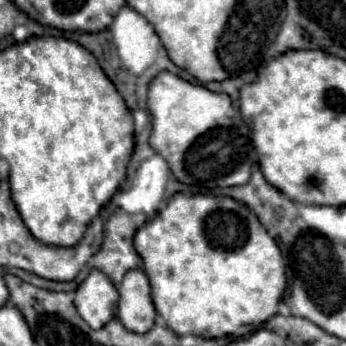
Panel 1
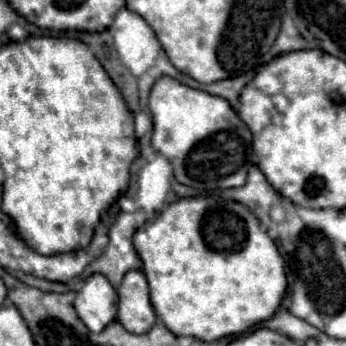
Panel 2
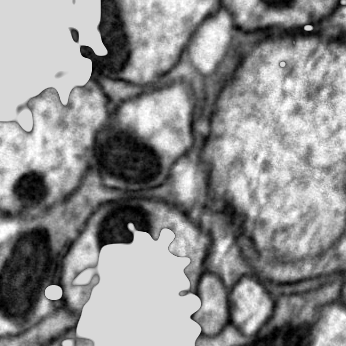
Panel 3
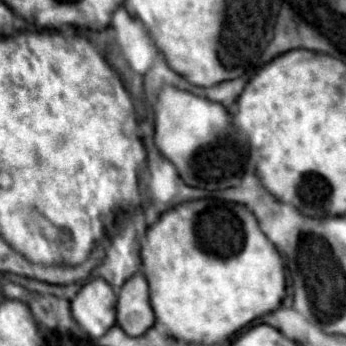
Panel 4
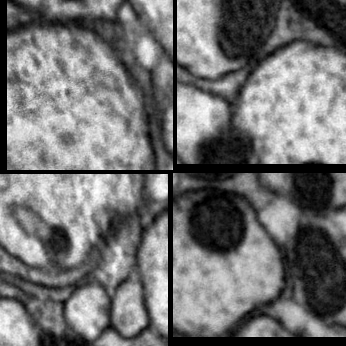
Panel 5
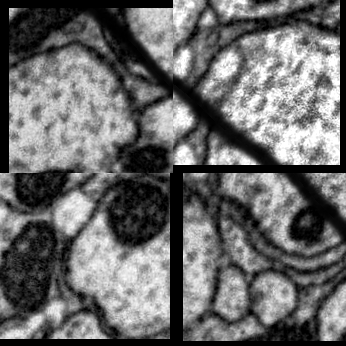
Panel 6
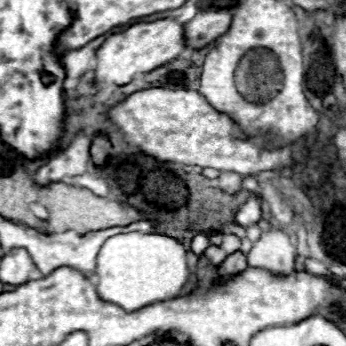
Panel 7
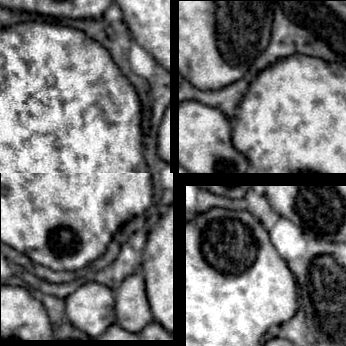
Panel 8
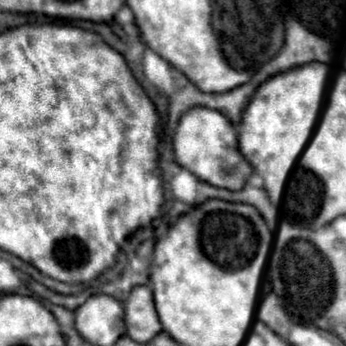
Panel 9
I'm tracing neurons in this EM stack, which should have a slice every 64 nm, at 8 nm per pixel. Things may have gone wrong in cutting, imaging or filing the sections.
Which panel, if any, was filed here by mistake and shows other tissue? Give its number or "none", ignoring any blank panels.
7

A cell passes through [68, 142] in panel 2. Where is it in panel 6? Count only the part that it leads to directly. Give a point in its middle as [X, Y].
[282, 123]

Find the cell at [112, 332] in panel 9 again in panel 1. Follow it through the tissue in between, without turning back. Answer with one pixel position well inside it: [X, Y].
[96, 297]

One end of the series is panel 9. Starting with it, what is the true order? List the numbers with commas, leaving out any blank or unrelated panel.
9, 8, 6, 5, 4, 3, 2, 1

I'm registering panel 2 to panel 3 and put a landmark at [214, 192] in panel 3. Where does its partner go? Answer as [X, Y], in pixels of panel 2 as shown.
[131, 192]

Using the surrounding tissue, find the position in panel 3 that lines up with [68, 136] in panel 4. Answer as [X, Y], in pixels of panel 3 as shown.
[277, 136]

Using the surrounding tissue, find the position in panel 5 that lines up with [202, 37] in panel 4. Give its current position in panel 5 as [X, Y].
[205, 28]

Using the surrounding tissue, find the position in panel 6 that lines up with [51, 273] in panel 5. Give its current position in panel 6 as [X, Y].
[311, 254]

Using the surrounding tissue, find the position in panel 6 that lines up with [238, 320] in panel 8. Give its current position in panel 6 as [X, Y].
[122, 294]

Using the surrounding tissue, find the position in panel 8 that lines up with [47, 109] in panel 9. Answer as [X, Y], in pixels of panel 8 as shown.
[38, 107]

